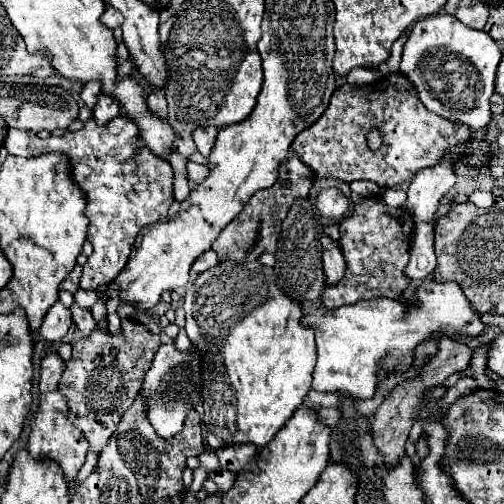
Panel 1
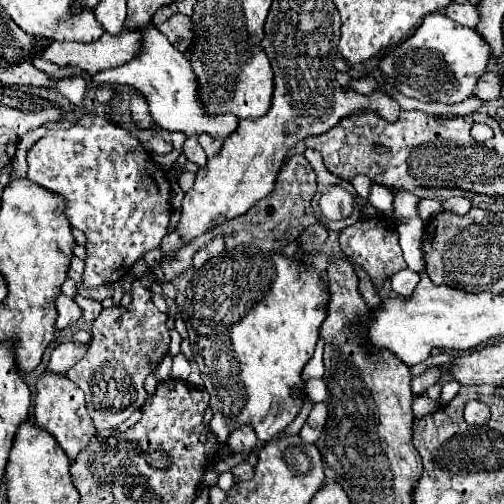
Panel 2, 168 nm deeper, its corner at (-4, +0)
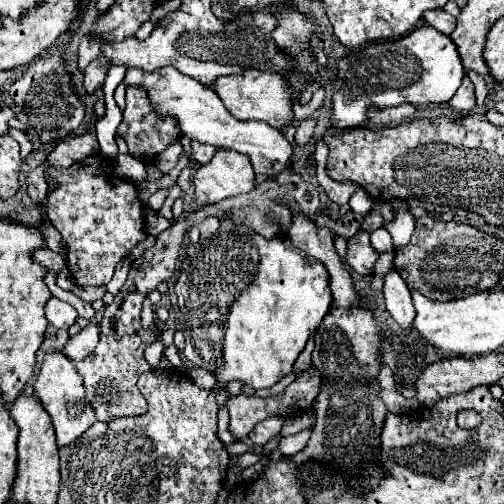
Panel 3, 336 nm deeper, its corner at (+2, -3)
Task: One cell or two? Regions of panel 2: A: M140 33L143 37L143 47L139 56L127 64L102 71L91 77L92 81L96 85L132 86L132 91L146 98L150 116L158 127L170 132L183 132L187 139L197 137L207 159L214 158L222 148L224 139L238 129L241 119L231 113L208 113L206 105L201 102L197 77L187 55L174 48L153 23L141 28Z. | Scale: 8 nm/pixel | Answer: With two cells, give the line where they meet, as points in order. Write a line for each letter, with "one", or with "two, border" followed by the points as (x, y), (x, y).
A: two, border (196, 136), (199, 133), (207, 133), (211, 137), (221, 137), (223, 139)

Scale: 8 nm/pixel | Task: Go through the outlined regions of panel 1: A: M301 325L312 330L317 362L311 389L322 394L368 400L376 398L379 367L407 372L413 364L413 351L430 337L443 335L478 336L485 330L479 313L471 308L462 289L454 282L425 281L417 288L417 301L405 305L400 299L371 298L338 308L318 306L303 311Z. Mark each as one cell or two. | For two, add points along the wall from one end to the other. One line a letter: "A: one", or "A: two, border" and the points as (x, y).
A: one

